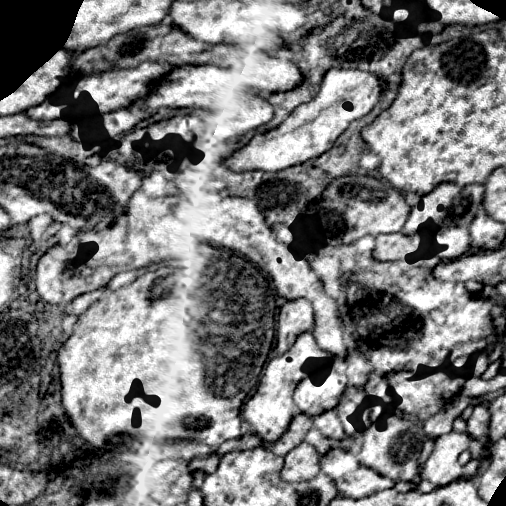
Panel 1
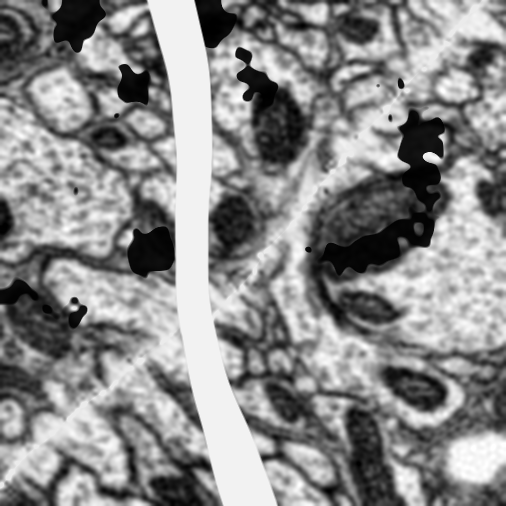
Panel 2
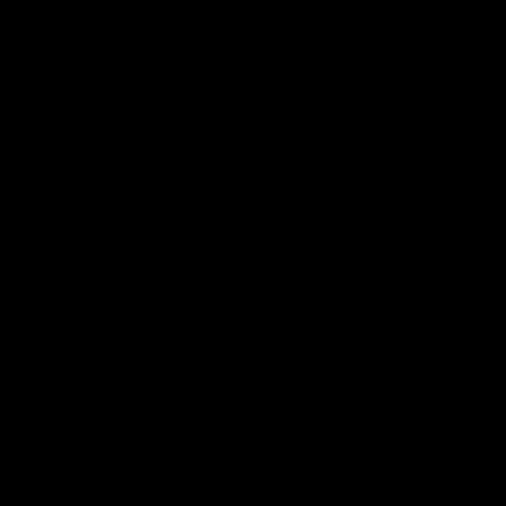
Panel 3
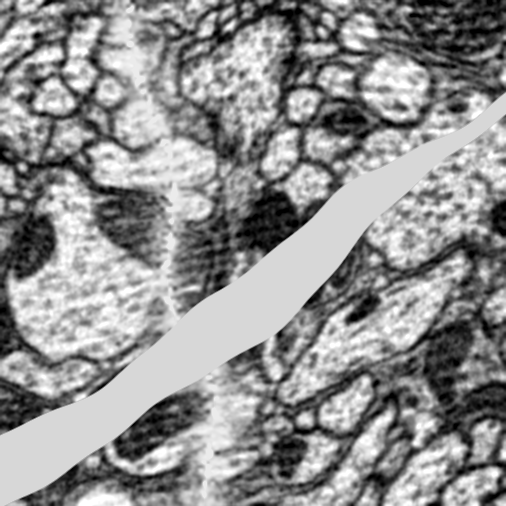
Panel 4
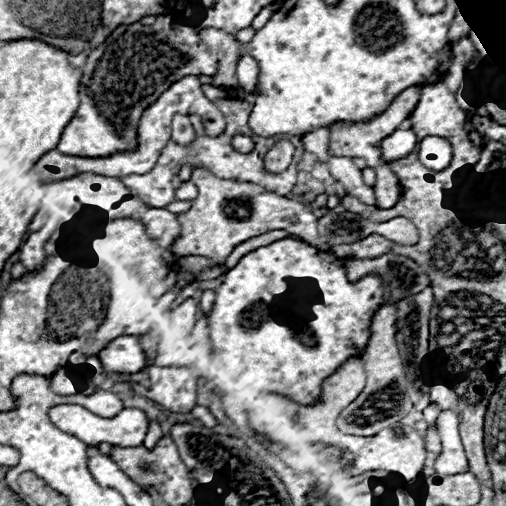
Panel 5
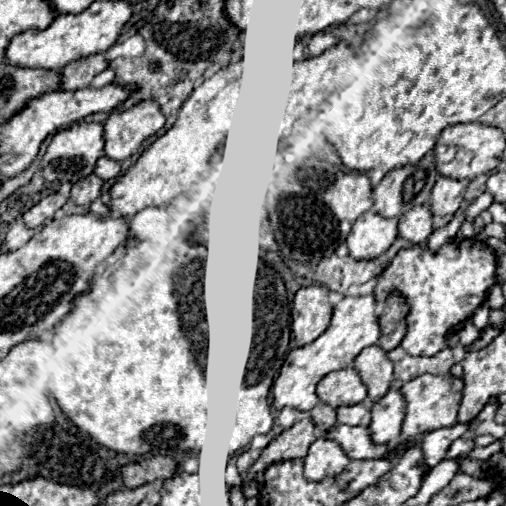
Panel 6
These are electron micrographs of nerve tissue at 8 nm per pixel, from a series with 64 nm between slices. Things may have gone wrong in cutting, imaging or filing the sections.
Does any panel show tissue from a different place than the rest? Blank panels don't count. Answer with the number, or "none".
5

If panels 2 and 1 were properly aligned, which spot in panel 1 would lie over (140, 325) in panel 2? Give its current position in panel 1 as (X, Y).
(289, 117)

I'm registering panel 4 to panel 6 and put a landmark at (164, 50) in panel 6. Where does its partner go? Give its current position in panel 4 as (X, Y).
(430, 393)

